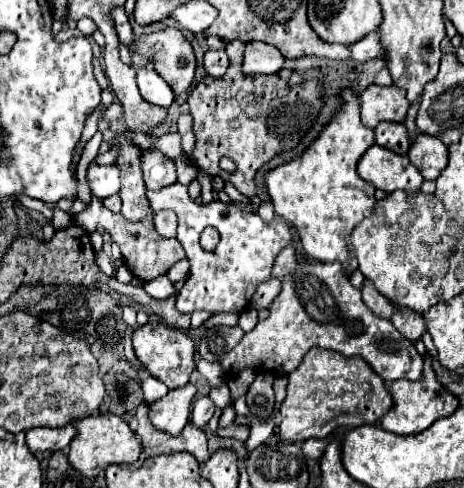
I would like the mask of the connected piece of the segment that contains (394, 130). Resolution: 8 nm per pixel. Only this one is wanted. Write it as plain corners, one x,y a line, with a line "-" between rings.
379,123
379,127
375,129
375,143
399,155
407,155
409,139
407,139
405,125
403,123

